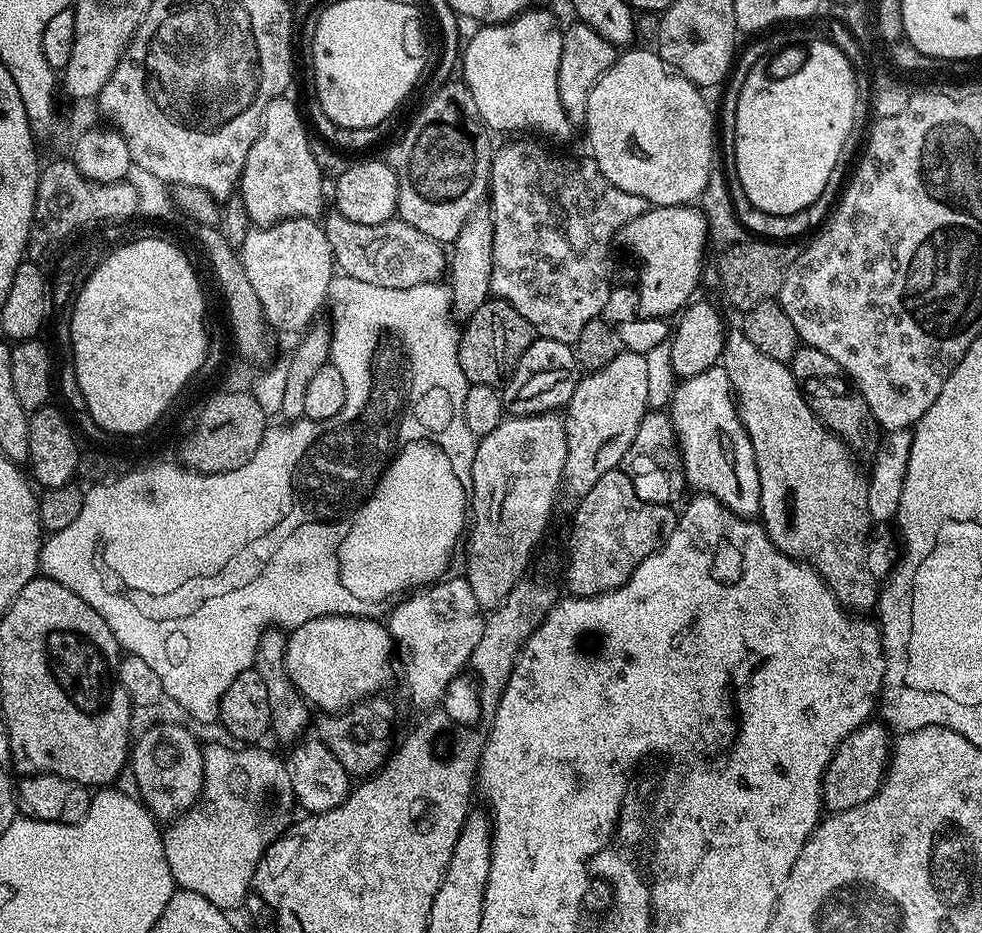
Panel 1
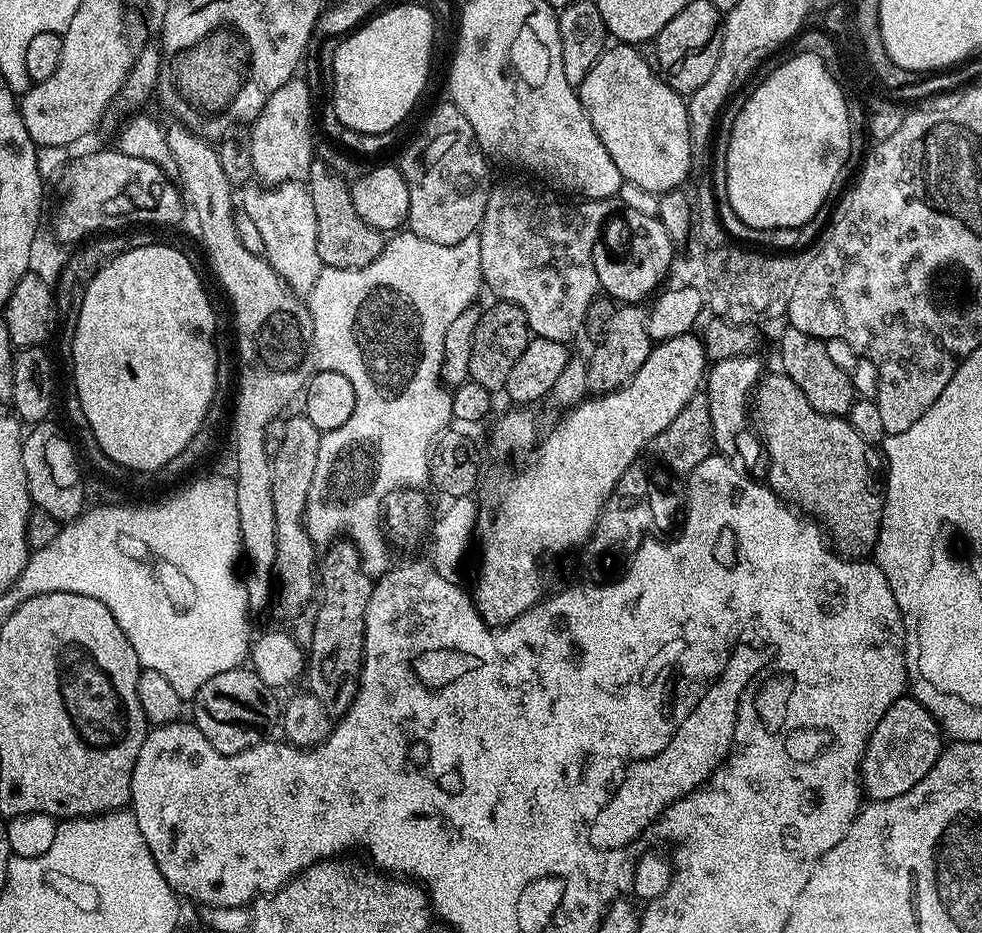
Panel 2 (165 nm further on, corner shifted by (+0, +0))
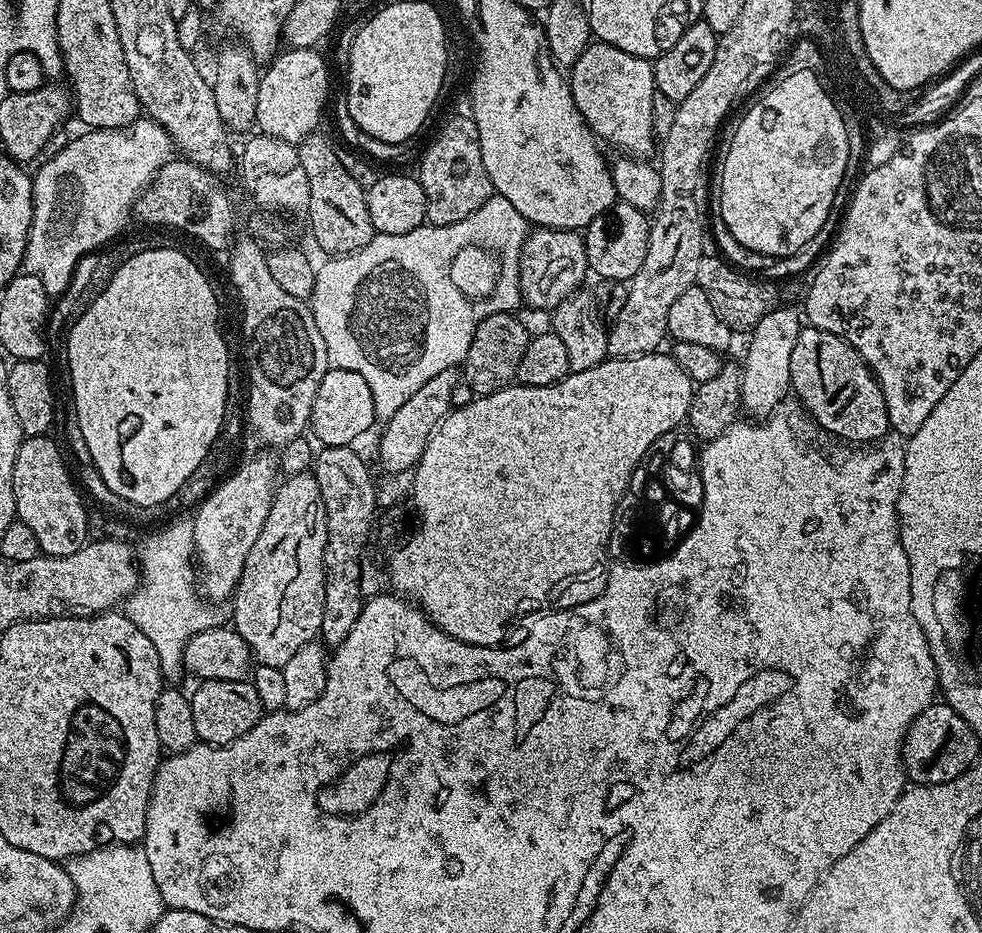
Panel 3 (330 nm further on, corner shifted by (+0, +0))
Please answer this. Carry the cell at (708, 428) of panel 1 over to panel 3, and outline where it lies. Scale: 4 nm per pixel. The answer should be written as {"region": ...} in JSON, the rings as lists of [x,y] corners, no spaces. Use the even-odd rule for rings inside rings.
{"region":[[[787,306],[778,307],[770,314],[766,314],[766,318],[762,318],[762,322],[758,322],[755,328],[751,329],[750,337],[752,336],[752,341],[748,344],[748,353],[745,354],[744,360],[742,359],[744,377],[742,378],[742,386],[740,387],[740,403],[745,409],[779,409],[781,407],[780,399],[787,392],[790,392],[790,385],[792,384],[792,379],[790,378],[790,354],[794,354],[796,343],[798,342],[798,334],[802,327],[801,313],[797,309],[796,312],[792,308],[787,308]]]}

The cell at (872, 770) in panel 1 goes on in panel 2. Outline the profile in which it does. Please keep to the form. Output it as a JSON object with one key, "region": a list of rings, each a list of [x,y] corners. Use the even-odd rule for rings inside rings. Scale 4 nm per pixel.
{"region":[[[911,694],[899,696],[892,703],[890,710],[882,714],[874,734],[870,734],[870,742],[864,751],[864,760],[860,764],[860,782],[862,792],[869,801],[898,798],[898,794],[906,794],[938,762],[940,753],[946,747],[946,736],[940,724]]]}

